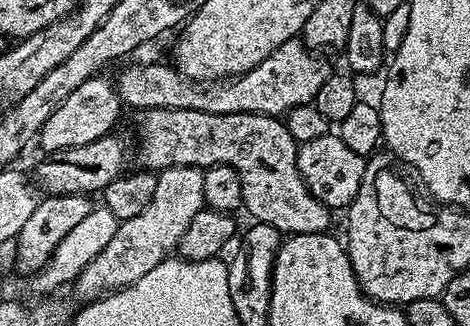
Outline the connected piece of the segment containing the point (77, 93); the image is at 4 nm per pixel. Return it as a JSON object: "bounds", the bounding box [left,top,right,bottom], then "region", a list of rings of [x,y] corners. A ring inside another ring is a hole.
{"bounds":[38,75,122,154],"region":[[[97,75],[86,79],[82,87],[70,91],[66,99],[46,119],[46,123],[40,128],[38,142],[45,150],[45,154],[61,153],[70,147],[82,147],[86,143],[94,143],[94,139],[102,139],[108,133],[117,128],[116,120],[120,117],[122,102],[115,84],[107,81],[104,75]]]}

